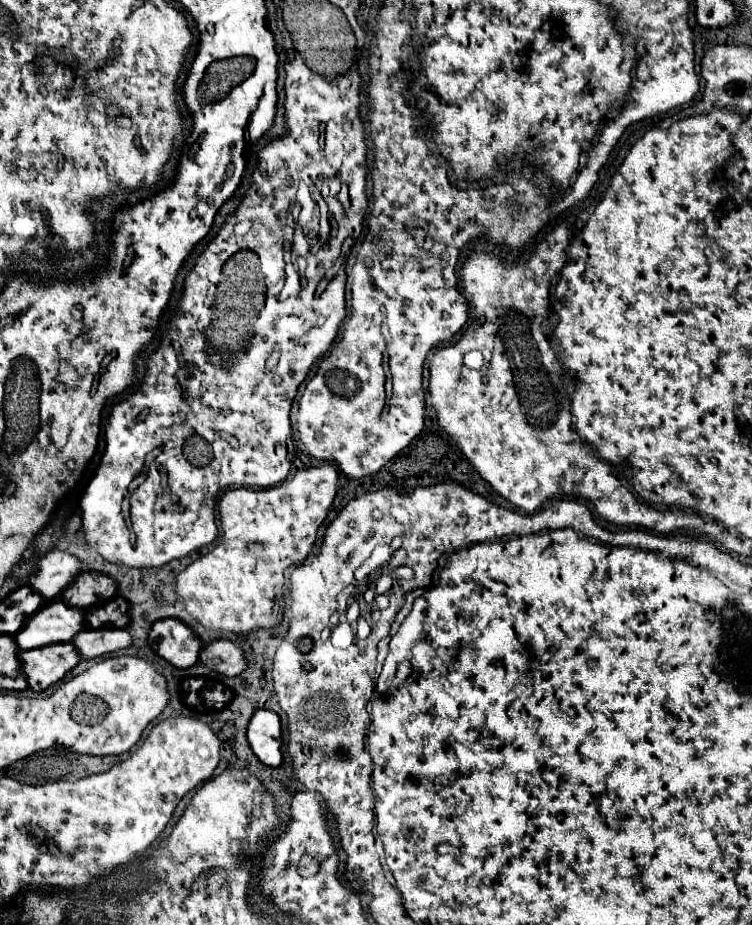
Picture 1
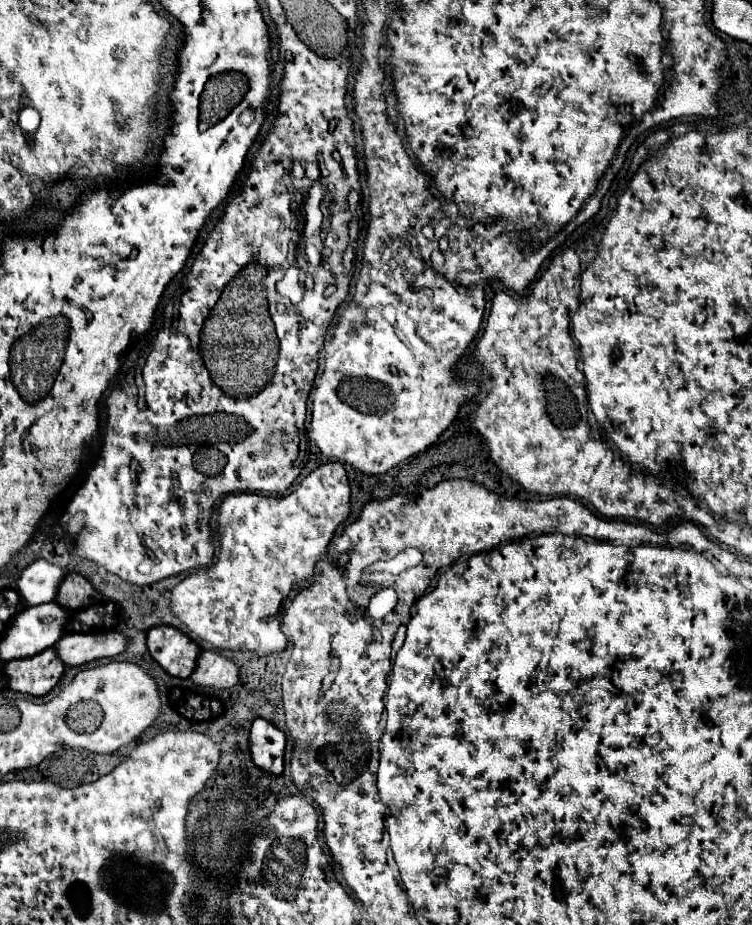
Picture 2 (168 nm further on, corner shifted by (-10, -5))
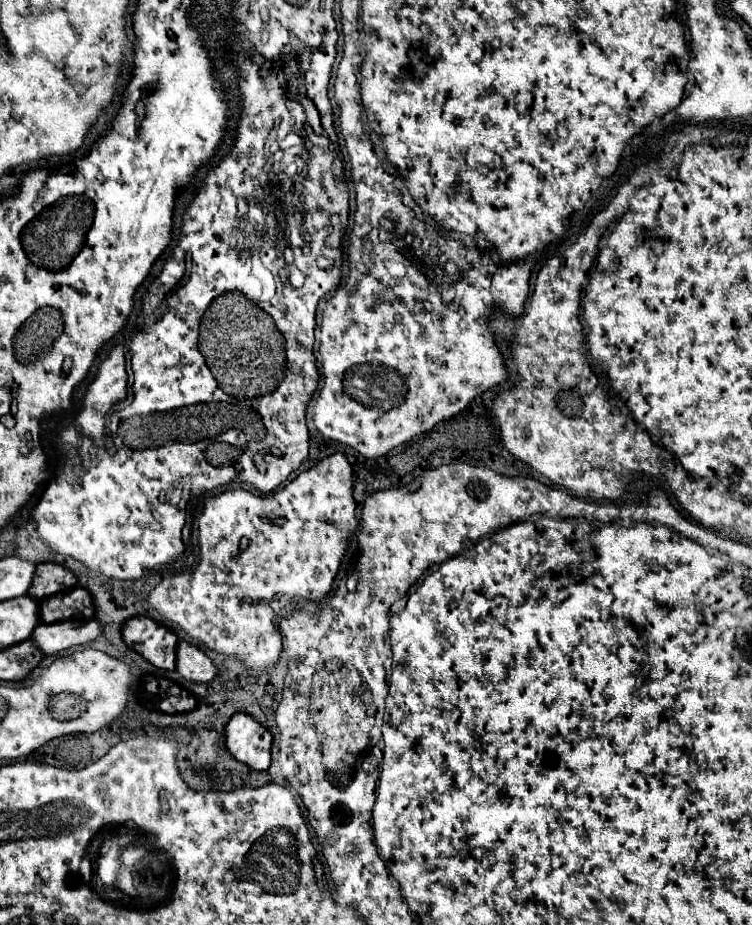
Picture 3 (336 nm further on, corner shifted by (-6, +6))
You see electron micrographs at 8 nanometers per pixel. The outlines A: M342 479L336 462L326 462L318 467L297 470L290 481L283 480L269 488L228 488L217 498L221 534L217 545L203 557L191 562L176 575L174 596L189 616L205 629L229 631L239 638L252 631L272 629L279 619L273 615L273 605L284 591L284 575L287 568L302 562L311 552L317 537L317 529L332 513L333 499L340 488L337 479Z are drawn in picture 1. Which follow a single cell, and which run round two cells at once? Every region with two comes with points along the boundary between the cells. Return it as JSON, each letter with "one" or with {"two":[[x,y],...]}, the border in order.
{"A":"one"}

